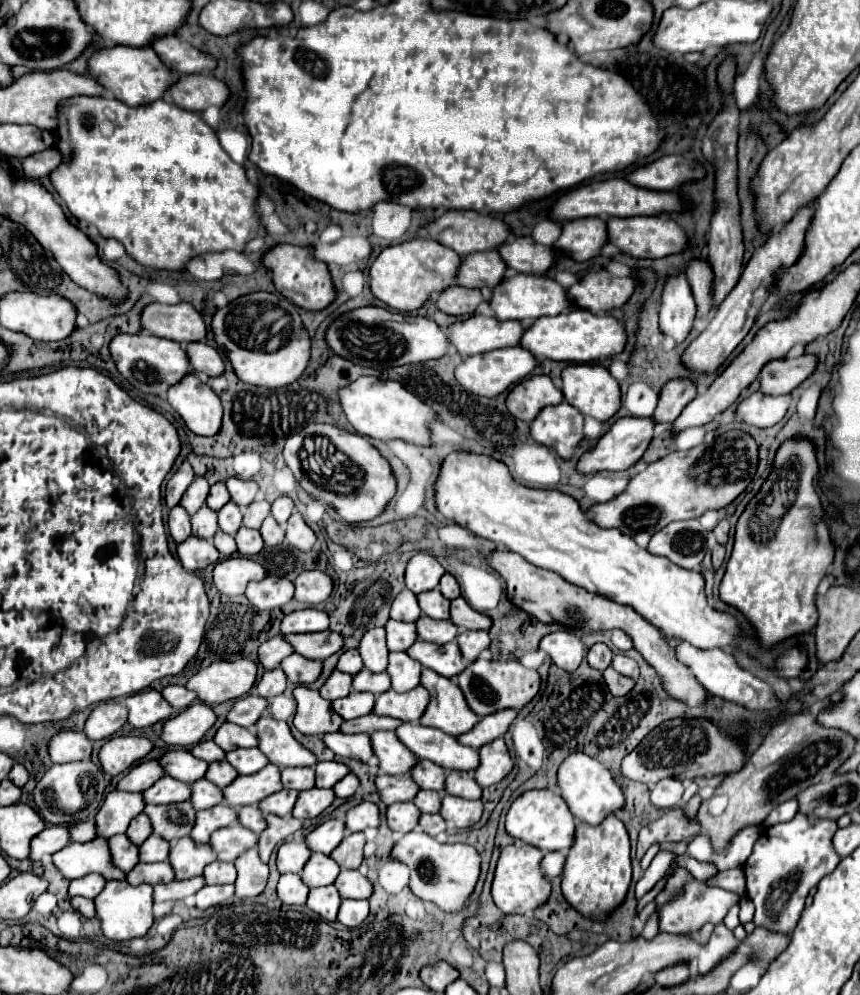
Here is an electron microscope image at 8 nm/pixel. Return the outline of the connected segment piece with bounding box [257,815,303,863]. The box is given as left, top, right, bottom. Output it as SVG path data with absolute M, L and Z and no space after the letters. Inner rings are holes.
M267 815L265 817L267 821L267 829L259 833L259 843L257 843L257 849L259 849L259 857L263 859L263 863L269 861L269 855L273 853L273 849L283 843L289 835L297 833L303 823L295 817L277 817L277 815Z

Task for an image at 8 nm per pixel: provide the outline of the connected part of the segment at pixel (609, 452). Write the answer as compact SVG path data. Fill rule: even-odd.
M621 417L617 419L611 429L597 439L593 447L589 447L577 461L577 473L581 475L591 475L597 471L623 471L629 469L635 461L641 459L645 453L649 441L653 439L653 419L651 417Z

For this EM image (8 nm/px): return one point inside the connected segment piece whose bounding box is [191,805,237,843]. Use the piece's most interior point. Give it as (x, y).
(219, 816)

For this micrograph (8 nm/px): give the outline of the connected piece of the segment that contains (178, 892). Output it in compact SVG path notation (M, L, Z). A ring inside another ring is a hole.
M199 875L195 879L185 879L185 881L171 881L171 883L163 883L163 885L155 885L155 893L153 899L155 901L177 901L177 899L185 899L193 893L197 893L201 887L205 885L205 879Z

